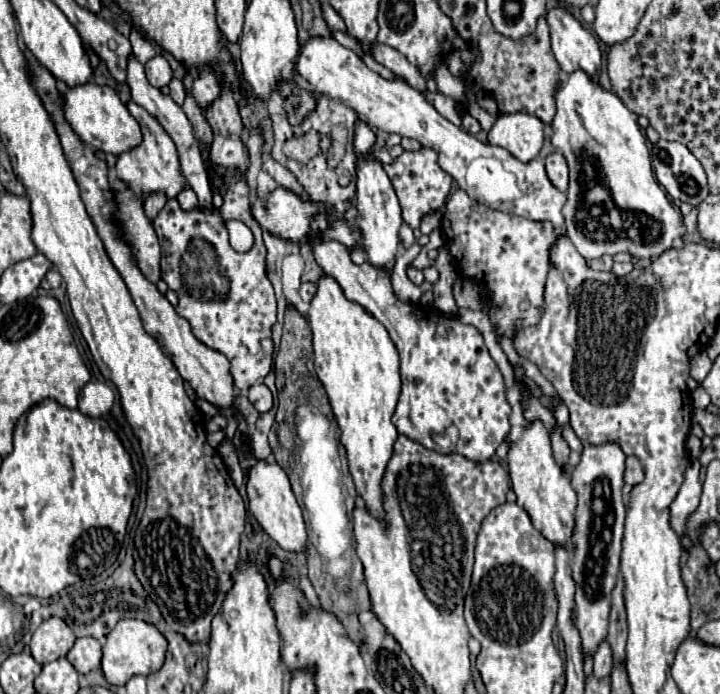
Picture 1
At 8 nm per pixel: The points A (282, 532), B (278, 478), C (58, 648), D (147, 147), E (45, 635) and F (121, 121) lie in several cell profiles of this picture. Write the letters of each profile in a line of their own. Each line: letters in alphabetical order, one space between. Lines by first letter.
A B
C E
D
F

